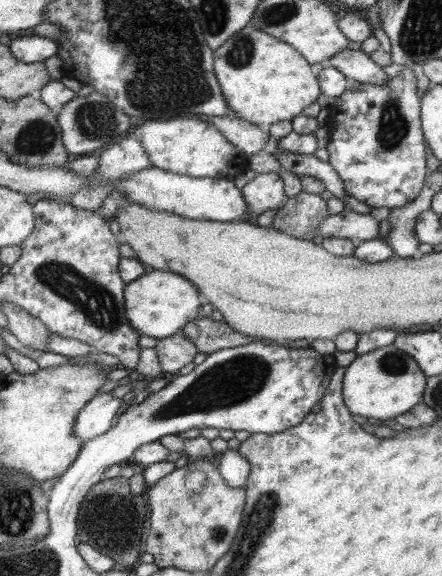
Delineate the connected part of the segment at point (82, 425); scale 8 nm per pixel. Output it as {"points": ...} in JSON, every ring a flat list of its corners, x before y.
{"points":[[113,391,93,397,93,399,91,399,91,401,89,401,89,403,87,403,87,405,85,405,85,407,83,407,83,409,77,414,73,431,74,435,81,439,83,443,105,433,111,425,113,425,115,415,123,410,122,399,113,397,112,392]]}

